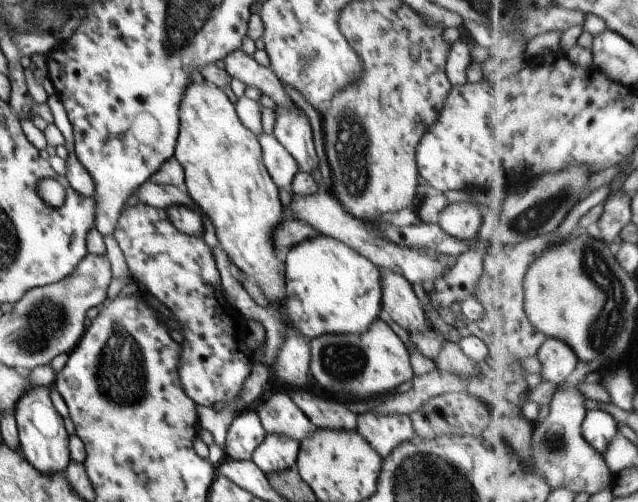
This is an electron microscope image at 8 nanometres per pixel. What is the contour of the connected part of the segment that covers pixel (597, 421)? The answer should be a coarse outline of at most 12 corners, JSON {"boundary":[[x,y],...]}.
{"boundary":[[591,410],[584,423],[589,443],[605,453],[620,423],[603,410]]}

